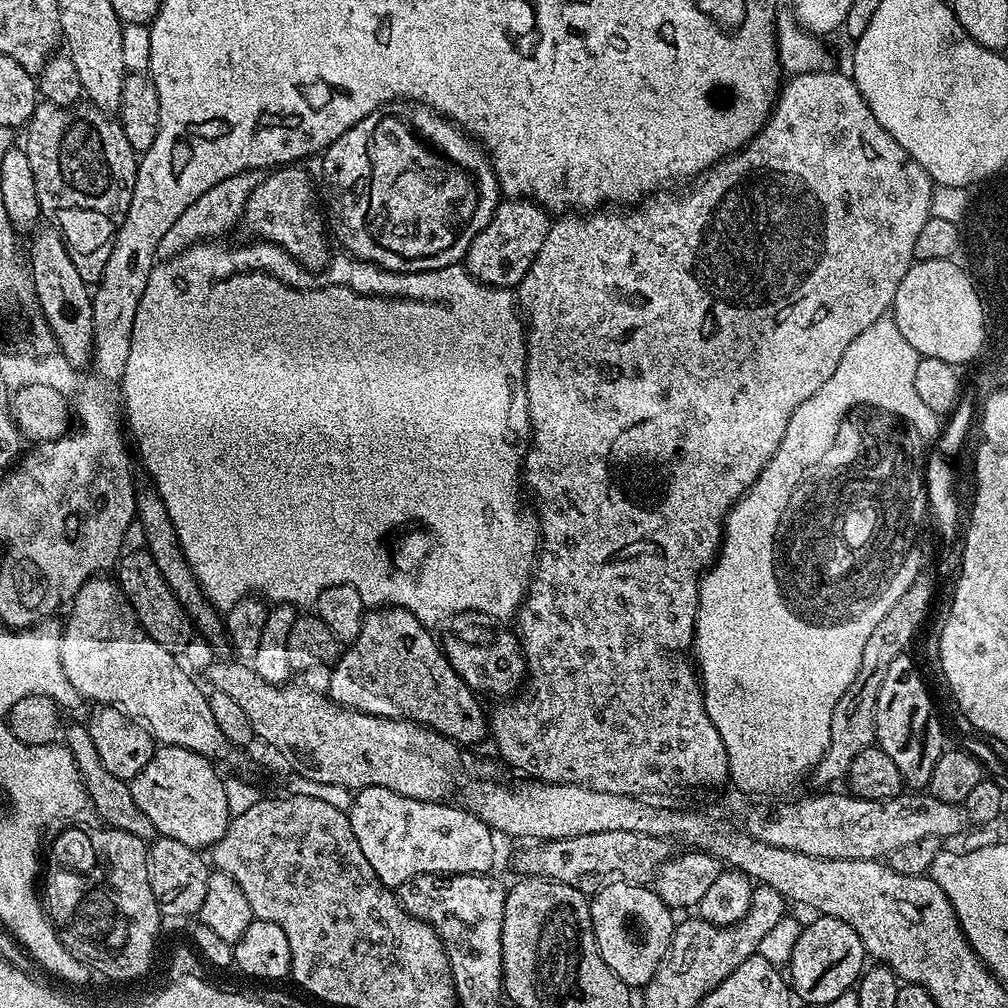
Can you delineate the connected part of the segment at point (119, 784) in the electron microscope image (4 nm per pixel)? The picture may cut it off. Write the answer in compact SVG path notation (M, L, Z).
M83 723L72 724L69 728L67 725L62 732L62 743L70 750L80 771L80 780L84 783L87 799L91 807L92 804L96 807L97 814L104 819L103 823L110 828L126 830L126 834L138 834L138 838L146 842L155 840L158 833L154 822L150 822L150 818L146 818L146 814L142 814L142 810L134 802L129 781L119 780L114 774L110 774L110 770L106 770L106 766L102 766L98 749L94 747L94 738L90 738L87 727Z

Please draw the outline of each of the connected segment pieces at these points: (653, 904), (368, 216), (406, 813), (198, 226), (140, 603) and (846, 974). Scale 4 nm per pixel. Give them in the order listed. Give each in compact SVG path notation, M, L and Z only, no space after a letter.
M655 891L650 896L602 896L598 892L591 897L592 929L602 962L622 978L633 990L643 989L654 978L654 970L666 958L666 950L672 941L674 927L673 909L662 902Z
M424 102L382 105L324 149L322 159L324 180L332 191L328 204L326 200L331 235L340 239L345 253L391 272L425 272L461 263L470 242L488 225L502 199L487 151Z
M370 786L359 789L352 800L352 808L347 809L348 821L354 830L354 838L358 838L358 846L362 846L362 854L366 854L366 862L378 874L378 878L393 890L399 889L402 882L410 882L418 874L438 874L439 876L461 876L471 872L487 873L496 856L496 848L492 845L494 833L482 822L479 816L469 812L463 806L455 808L452 802L434 800L415 800L402 794L394 794L394 790L386 790L382 786Z
M239 172L212 186L192 202L179 216L178 221L170 226L170 230L159 243L157 255L162 258L172 258L168 256L178 258L202 241L221 237L218 235L230 229L235 223L236 225L239 223L244 214L245 204L249 200L249 194L257 188L261 179L260 172Z
M147 550L140 552L125 551L118 561L118 567L114 572L120 589L128 597L128 604L134 610L138 622L144 627L144 633L158 646L162 646L173 654L180 654L180 651L191 642L194 637L194 625L184 607L178 602L178 598L170 590L166 578L162 578L162 570L158 570L158 562Z
M817 915L808 925L799 929L796 941L794 942L794 954L788 959L786 965L786 976L790 981L791 991L797 1001L805 1000L808 1004L823 1006L826 1002L834 1002L843 992L849 991L859 981L865 971L866 953L862 946L862 938L858 938L848 923L833 916Z

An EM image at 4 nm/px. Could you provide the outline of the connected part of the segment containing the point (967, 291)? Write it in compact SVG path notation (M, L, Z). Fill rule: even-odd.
M955 259L950 260L916 260L906 270L906 278L898 282L898 294L894 294L890 315L902 330L902 338L914 346L918 355L929 356L930 358L942 358L942 362L950 362L957 366L967 365L972 362L972 353L980 347L981 323L980 323L980 303L978 300L982 296L972 295L972 289L976 284L969 286L965 280L967 271L956 265Z

